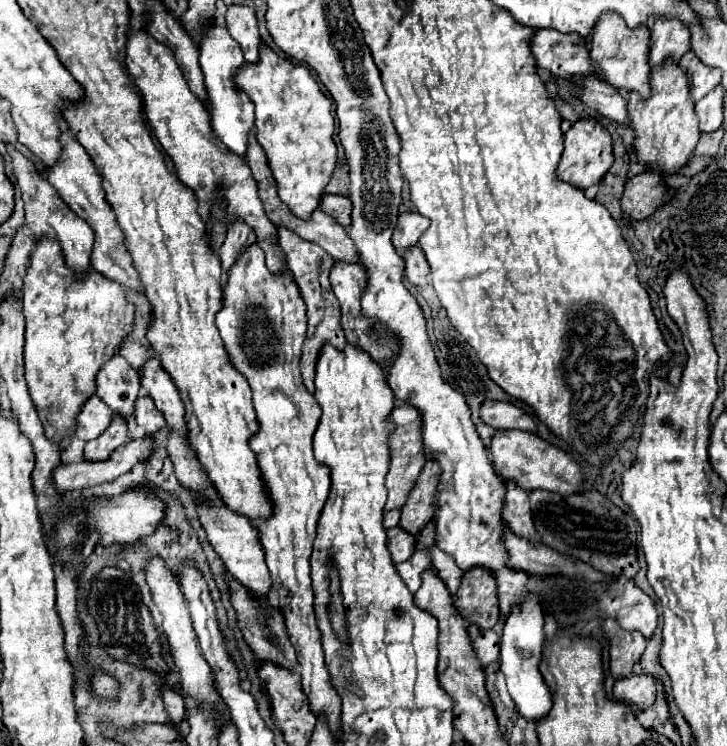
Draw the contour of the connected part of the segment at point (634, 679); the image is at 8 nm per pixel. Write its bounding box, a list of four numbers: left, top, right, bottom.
[613,674,655,710]

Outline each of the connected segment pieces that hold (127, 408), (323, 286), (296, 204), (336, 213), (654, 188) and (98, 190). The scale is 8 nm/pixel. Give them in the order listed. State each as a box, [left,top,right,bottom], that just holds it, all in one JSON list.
[[97,356,141,420],[277,226,345,394],[225,4,337,218],[321,194,351,226],[621,170,671,220],[45,130,143,292]]

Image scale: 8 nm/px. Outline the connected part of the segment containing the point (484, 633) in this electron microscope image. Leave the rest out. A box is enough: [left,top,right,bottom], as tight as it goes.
[473,628,501,666]

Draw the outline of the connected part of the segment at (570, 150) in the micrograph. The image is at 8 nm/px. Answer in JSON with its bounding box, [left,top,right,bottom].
[557,118,613,190]

